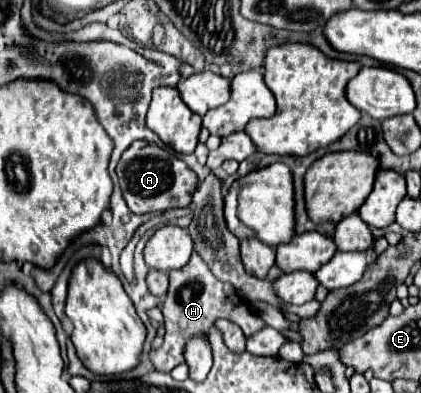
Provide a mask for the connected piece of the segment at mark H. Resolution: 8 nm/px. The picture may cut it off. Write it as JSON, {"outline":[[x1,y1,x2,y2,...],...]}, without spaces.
{"outline":[[196,252,192,254,190,262,184,268,170,272,170,288,162,304,162,314,164,314,164,328,166,328,164,344,158,350,150,352,150,360,154,368,162,372,170,372,174,366,184,364,186,362,184,348,186,348,186,342,190,342,190,336,194,334,208,336,210,326,218,318,226,318,238,324,246,338,254,336,254,332,266,326,266,322,252,310,252,306,230,284,220,282]]}

